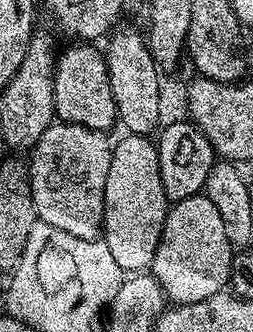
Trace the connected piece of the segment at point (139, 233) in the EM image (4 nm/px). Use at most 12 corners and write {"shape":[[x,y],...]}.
{"shape":[[158,147],[111,152],[101,241],[123,272],[154,265],[168,199]]}

